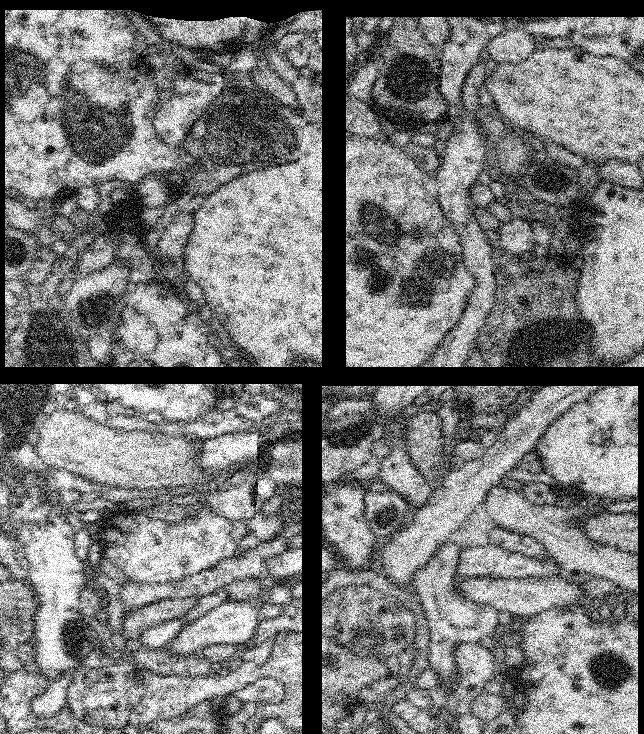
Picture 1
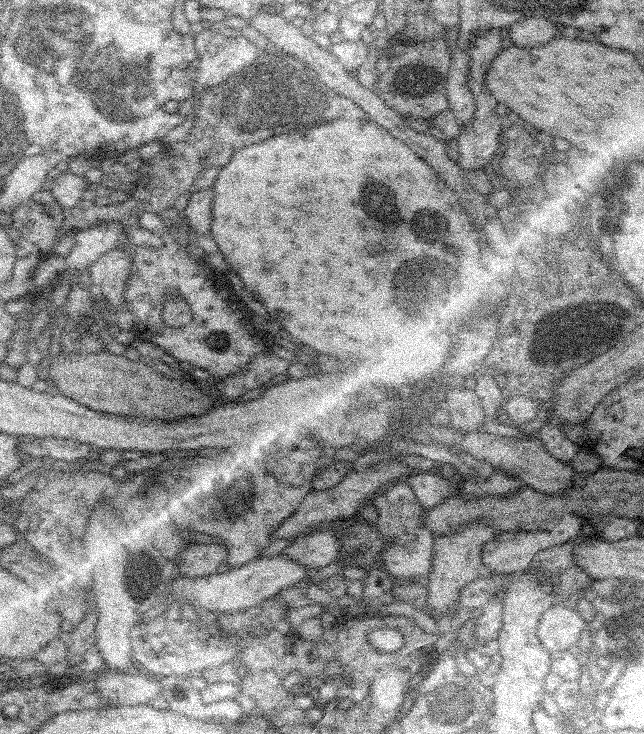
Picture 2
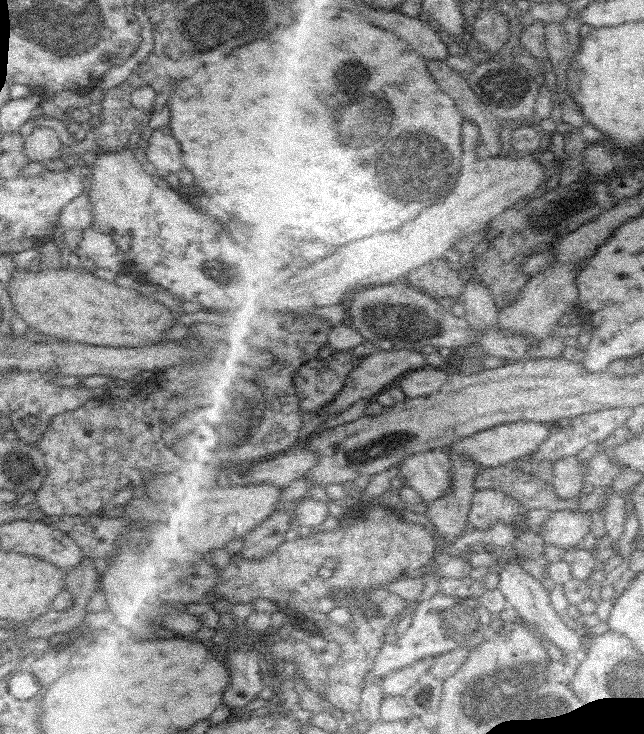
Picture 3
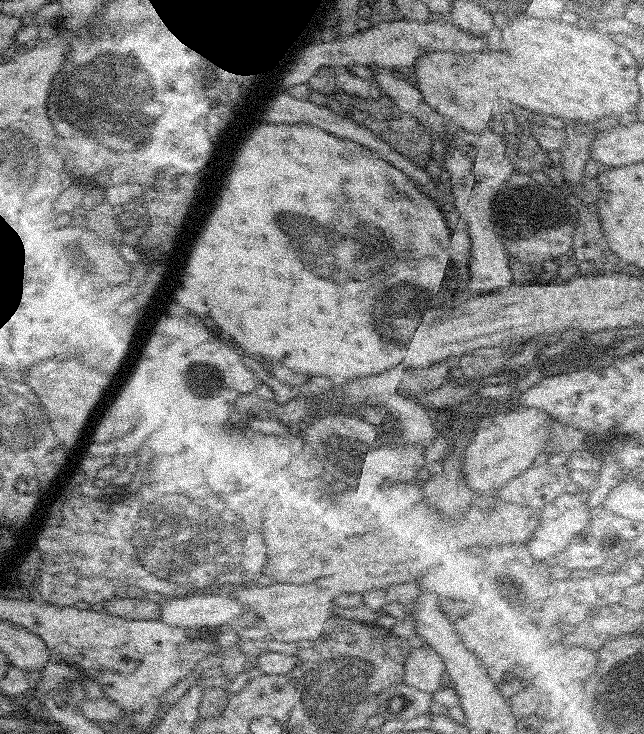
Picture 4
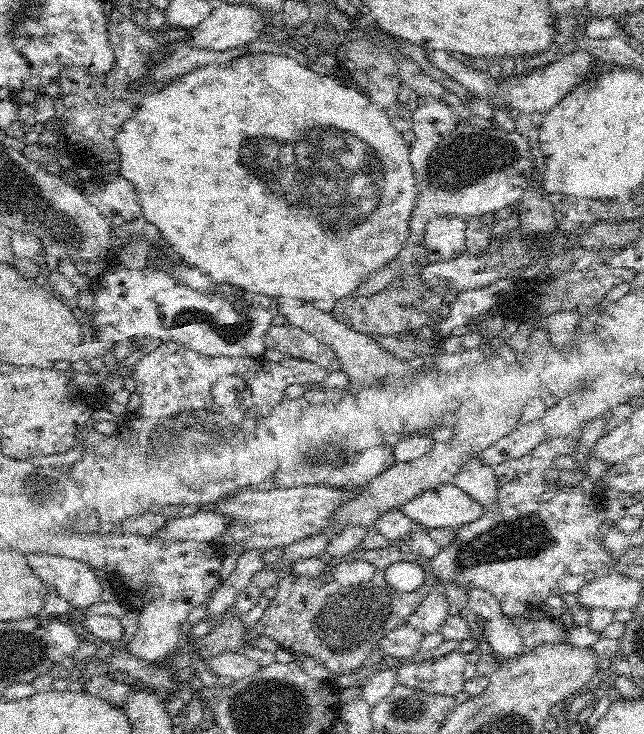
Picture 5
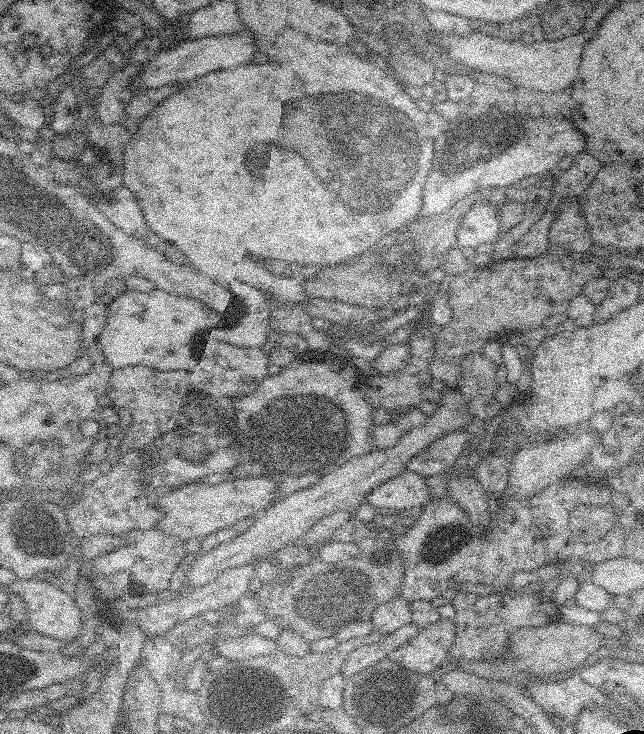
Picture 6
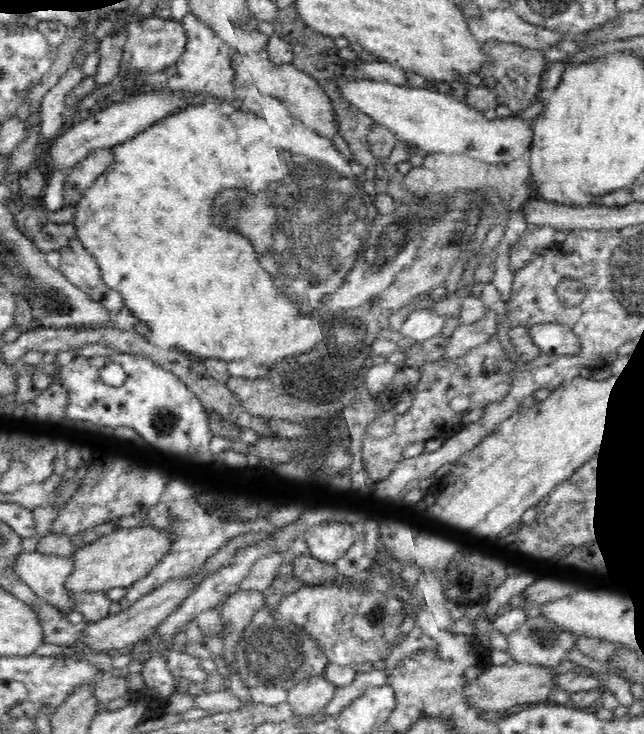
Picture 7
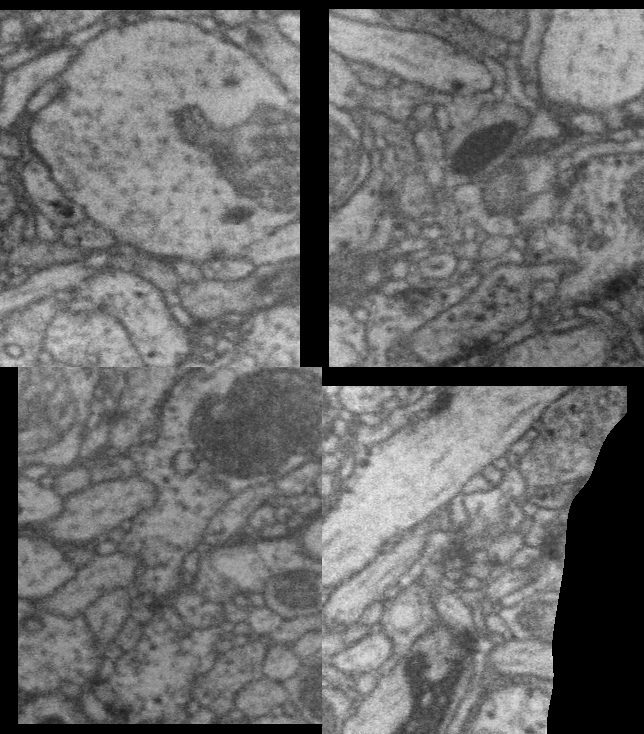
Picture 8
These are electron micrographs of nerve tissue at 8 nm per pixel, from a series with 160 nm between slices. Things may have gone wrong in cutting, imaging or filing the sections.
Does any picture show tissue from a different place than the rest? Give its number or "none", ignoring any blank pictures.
none

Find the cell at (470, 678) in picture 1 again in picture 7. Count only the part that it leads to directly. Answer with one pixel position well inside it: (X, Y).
(611, 612)

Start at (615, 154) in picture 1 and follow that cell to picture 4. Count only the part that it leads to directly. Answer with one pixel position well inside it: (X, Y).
(555, 68)

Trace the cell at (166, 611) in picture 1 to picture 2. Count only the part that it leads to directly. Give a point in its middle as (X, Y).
(204, 560)

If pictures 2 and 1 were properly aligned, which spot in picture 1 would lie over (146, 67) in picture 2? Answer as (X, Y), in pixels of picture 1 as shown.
(106, 104)

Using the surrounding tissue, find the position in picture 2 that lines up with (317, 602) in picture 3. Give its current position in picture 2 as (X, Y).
(290, 691)

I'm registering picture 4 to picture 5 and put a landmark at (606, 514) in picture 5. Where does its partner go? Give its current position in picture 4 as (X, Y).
(579, 579)

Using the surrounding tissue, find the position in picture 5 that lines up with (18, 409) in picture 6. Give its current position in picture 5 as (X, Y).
(32, 389)

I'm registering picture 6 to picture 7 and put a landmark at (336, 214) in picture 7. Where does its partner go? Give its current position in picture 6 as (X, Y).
(384, 143)

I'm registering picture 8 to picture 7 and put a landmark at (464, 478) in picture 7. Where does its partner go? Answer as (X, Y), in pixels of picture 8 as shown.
(464, 409)

